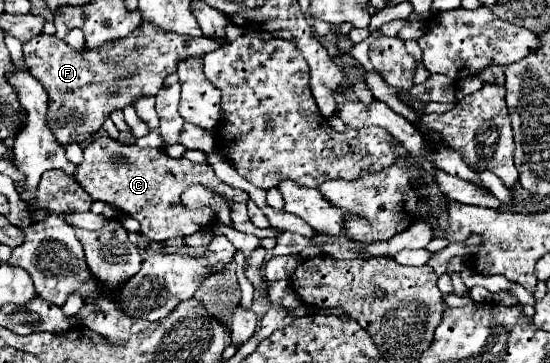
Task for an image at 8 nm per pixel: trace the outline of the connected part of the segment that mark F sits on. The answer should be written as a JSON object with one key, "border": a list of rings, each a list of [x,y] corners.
{"border":[[[145,23],[125,39],[107,43],[93,51],[85,49],[83,53],[77,53],[55,35],[39,33],[35,39],[23,45],[23,55],[29,73],[41,81],[49,93],[47,121],[53,125],[55,139],[59,139],[61,145],[67,145],[69,141],[81,143],[91,133],[99,131],[103,119],[111,111],[123,109],[139,95],[157,95],[163,79],[177,71],[179,61],[189,57],[203,57],[205,53],[217,51],[223,45],[225,43],[219,39],[205,35],[175,35]]]}

